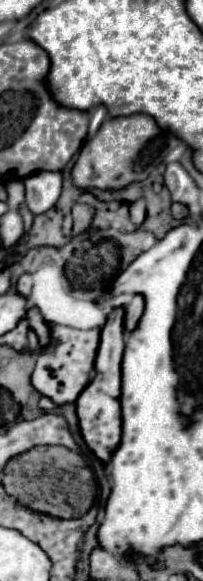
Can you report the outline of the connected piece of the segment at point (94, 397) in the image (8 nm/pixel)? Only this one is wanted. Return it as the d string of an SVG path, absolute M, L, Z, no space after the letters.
M116 307L110 313L106 325L102 327L102 337L100 337L100 347L96 357L96 375L76 401L84 441L94 451L94 455L100 457L104 463L110 459L112 451L120 443L120 423L122 423L120 421L120 363L124 353L124 333L126 333L124 309Z

